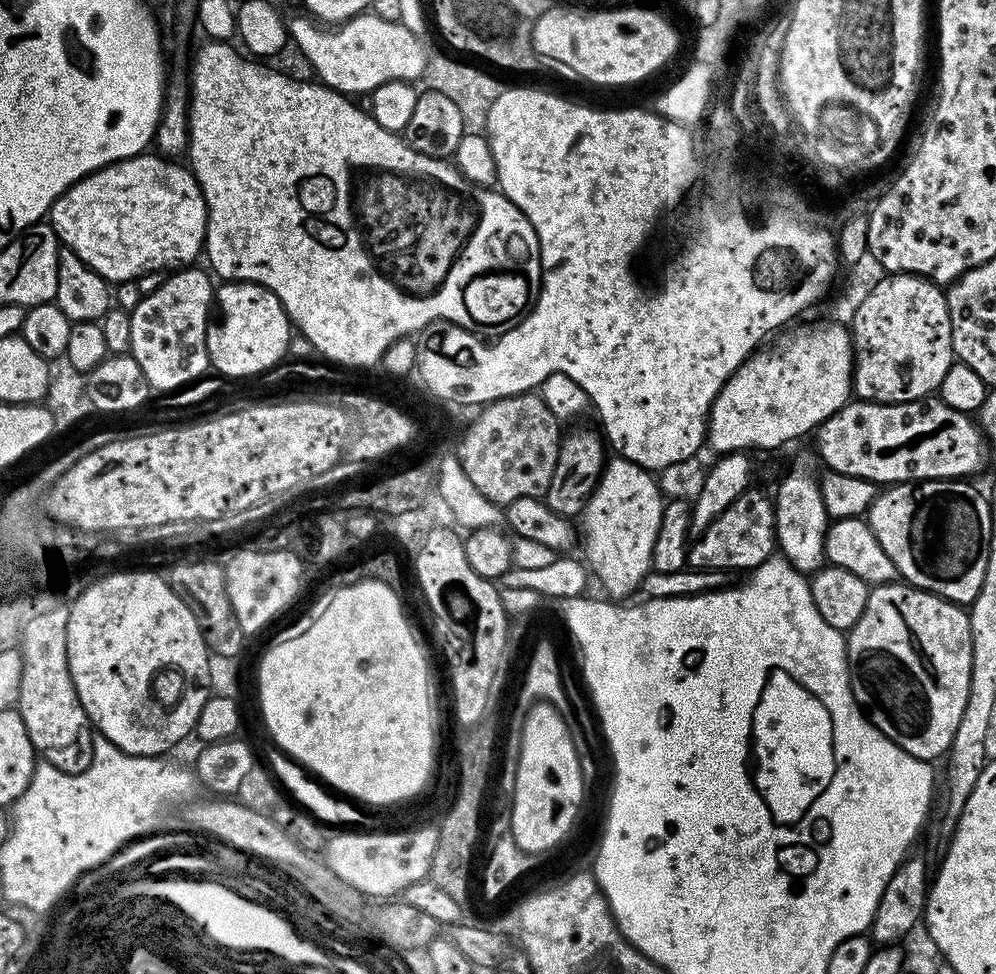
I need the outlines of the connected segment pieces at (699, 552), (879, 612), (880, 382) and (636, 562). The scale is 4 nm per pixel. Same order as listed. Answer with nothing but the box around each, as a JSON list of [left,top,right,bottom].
[[687,490,777,574],[846,582,972,762],[850,272,954,404],[582,458,666,598]]

